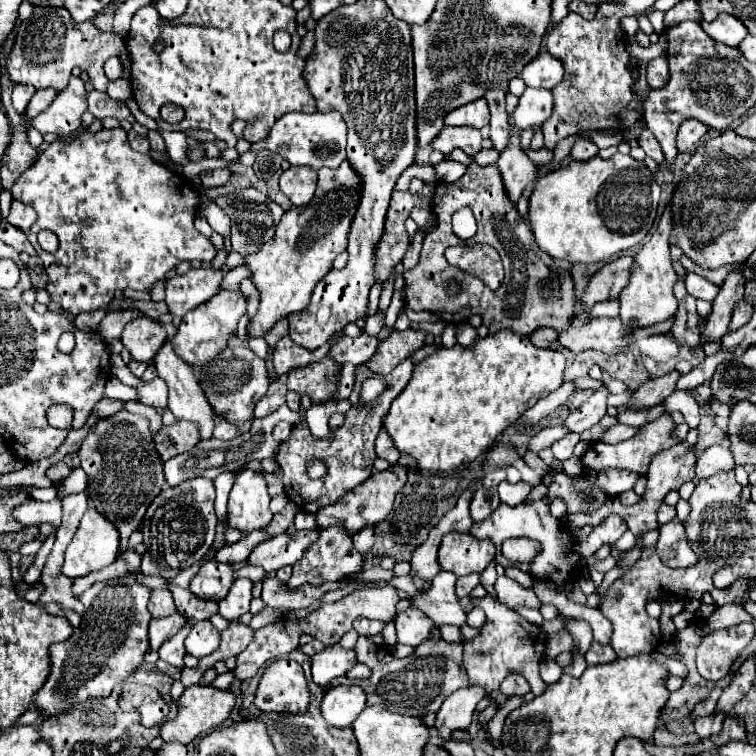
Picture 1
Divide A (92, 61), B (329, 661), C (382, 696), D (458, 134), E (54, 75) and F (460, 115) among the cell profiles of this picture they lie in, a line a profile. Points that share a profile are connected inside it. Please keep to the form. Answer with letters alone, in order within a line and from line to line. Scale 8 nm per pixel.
A E
B
C
D
F

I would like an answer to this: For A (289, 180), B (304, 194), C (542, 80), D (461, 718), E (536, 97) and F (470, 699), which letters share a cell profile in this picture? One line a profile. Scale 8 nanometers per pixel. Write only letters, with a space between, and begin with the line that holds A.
A B
C
D F
E

